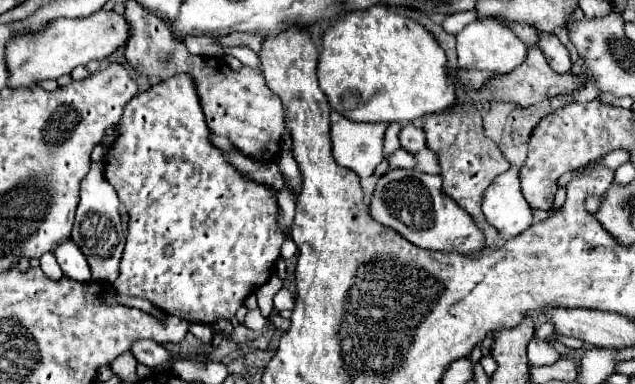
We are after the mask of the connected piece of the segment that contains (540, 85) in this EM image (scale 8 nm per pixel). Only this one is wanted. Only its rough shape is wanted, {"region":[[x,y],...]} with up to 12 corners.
{"region":[[533,45],[523,65],[487,81],[493,99],[521,107],[593,83],[589,75],[557,75]]}

